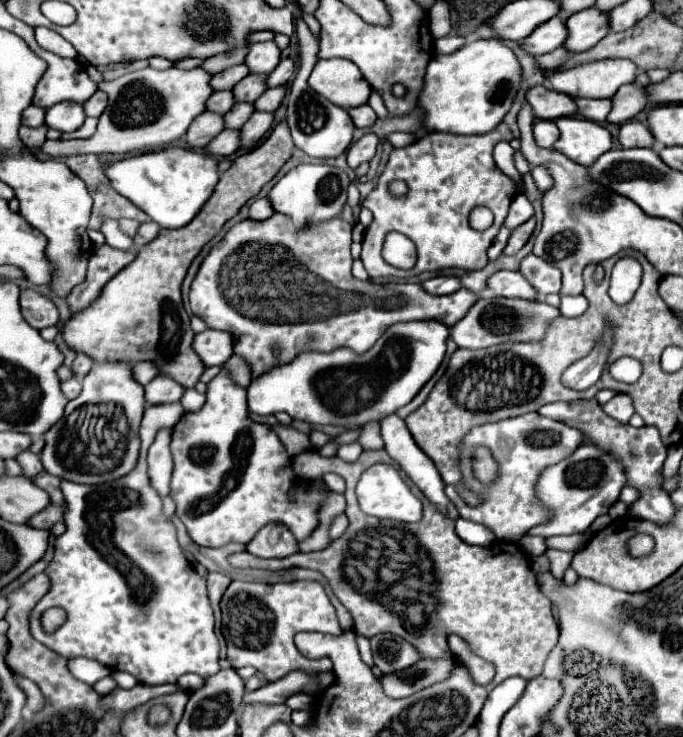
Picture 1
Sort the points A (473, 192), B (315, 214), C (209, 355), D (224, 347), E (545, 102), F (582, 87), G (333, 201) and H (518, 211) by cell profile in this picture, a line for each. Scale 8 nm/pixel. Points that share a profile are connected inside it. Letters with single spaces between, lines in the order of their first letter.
A
B G
C D
E
F
H

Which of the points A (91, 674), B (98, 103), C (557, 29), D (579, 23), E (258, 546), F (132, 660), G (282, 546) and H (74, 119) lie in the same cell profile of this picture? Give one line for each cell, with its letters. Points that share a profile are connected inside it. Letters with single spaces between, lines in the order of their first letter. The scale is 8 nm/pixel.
A
B
C
D
E G
F
H

